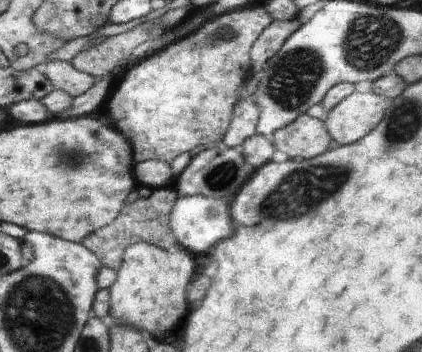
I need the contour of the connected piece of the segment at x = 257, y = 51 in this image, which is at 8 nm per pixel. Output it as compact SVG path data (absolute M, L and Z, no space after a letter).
M299 18L289 21L273 20L263 31L260 36L253 42L250 49L251 64L254 69L258 69L262 64L270 60L278 49L284 44L284 41L300 25Z

